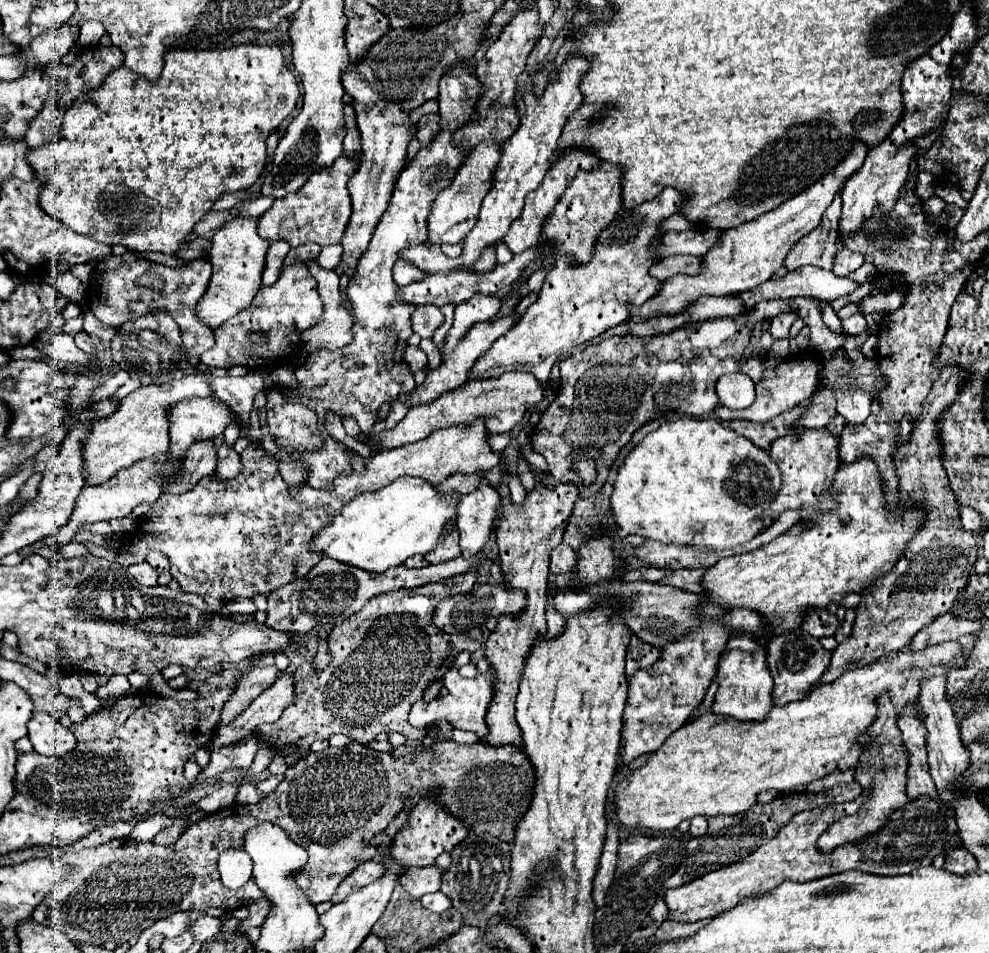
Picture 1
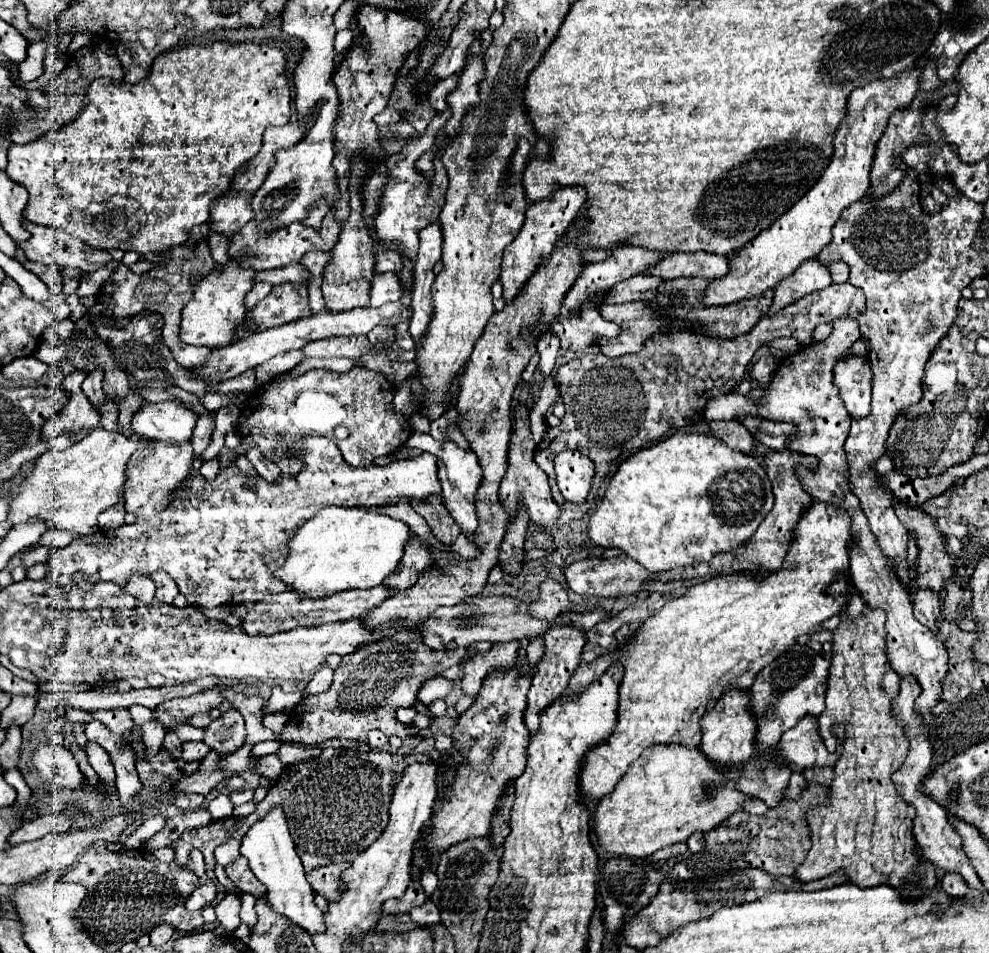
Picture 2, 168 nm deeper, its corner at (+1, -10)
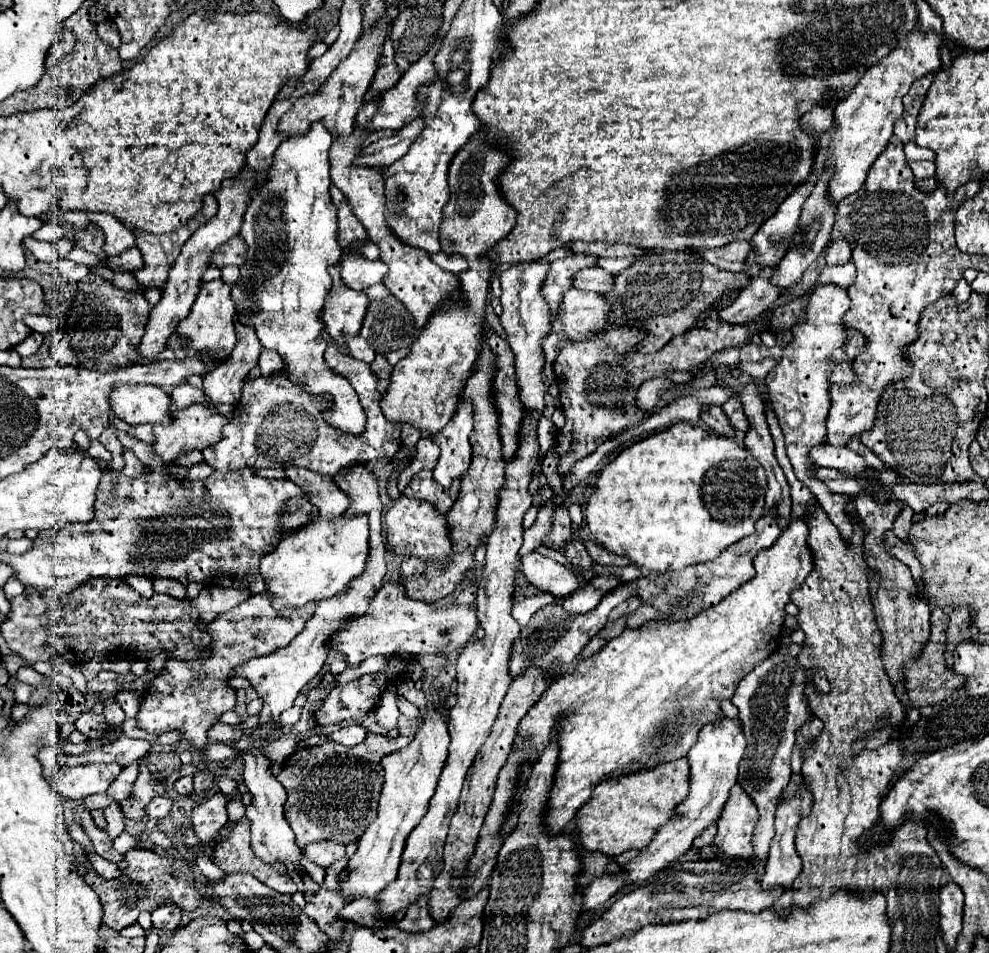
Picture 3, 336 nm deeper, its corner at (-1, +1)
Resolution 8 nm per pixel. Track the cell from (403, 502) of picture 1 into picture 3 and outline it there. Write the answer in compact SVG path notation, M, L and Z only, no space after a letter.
M313 513L313 523L299 529L297 533L289 533L281 539L281 543L275 547L275 551L267 553L261 559L259 565L259 573L267 585L267 593L271 595L271 603L273 609L277 611L277 615L283 615L285 609L293 609L293 607L303 607L309 601L321 601L321 599L331 599L337 595L343 595L351 581L363 571L365 561L369 559L369 523L367 523L367 515L359 515L359 517L337 517L335 521L325 521L323 517L319 517L317 513Z

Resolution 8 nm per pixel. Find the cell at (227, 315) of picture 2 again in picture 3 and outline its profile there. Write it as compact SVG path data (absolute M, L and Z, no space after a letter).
M209 281L201 285L201 295L197 295L191 313L179 323L177 333L187 337L187 349L193 351L193 355L199 355L201 351L221 351L221 355L229 357L235 347L235 325L233 325L235 307L231 301L231 285L225 285L223 281Z

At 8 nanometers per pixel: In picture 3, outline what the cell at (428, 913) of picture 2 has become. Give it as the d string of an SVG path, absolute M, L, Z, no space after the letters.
M411 907L407 911L407 915L397 923L397 927L405 933L421 933L421 931L429 931L435 925L435 921L431 919L427 907Z

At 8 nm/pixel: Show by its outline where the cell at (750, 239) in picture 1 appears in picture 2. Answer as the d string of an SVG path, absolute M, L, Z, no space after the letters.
M913 68L899 74L893 80L875 80L863 88L851 92L847 100L847 118L841 122L835 134L835 154L819 178L819 182L779 220L775 220L763 234L757 234L743 250L731 254L729 272L723 278L711 278L703 290L705 306L733 304L741 298L759 298L765 290L775 288L787 278L803 260L817 256L831 242L831 228L841 210L861 200L869 186L869 168L875 154L875 142L881 138L889 116L897 108L905 108L913 102L919 88L921 70Z

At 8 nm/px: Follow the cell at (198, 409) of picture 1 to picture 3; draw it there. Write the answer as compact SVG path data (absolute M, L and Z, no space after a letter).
M125 385L115 387L109 395L109 405L115 417L129 425L169 425L171 399L159 387L137 387Z

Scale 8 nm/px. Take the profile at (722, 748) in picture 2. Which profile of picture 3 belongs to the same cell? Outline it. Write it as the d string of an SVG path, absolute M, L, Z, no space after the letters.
M721 719L713 725L705 725L699 731L699 741L691 747L687 761L689 761L689 795L687 799L677 807L677 815L665 825L657 829L657 835L651 839L651 843L639 851L637 857L627 861L621 869L621 873L609 877L603 875L599 879L593 879L589 885L581 887L581 911L597 911L609 901L621 887L631 885L631 883L641 883L655 875L657 871L665 869L669 863L677 861L693 843L697 835L701 835L711 823L719 819L721 807L725 799L729 797L731 787L737 783L737 771L739 771L739 761L743 759L745 751L745 737L741 733L741 723L739 719Z

